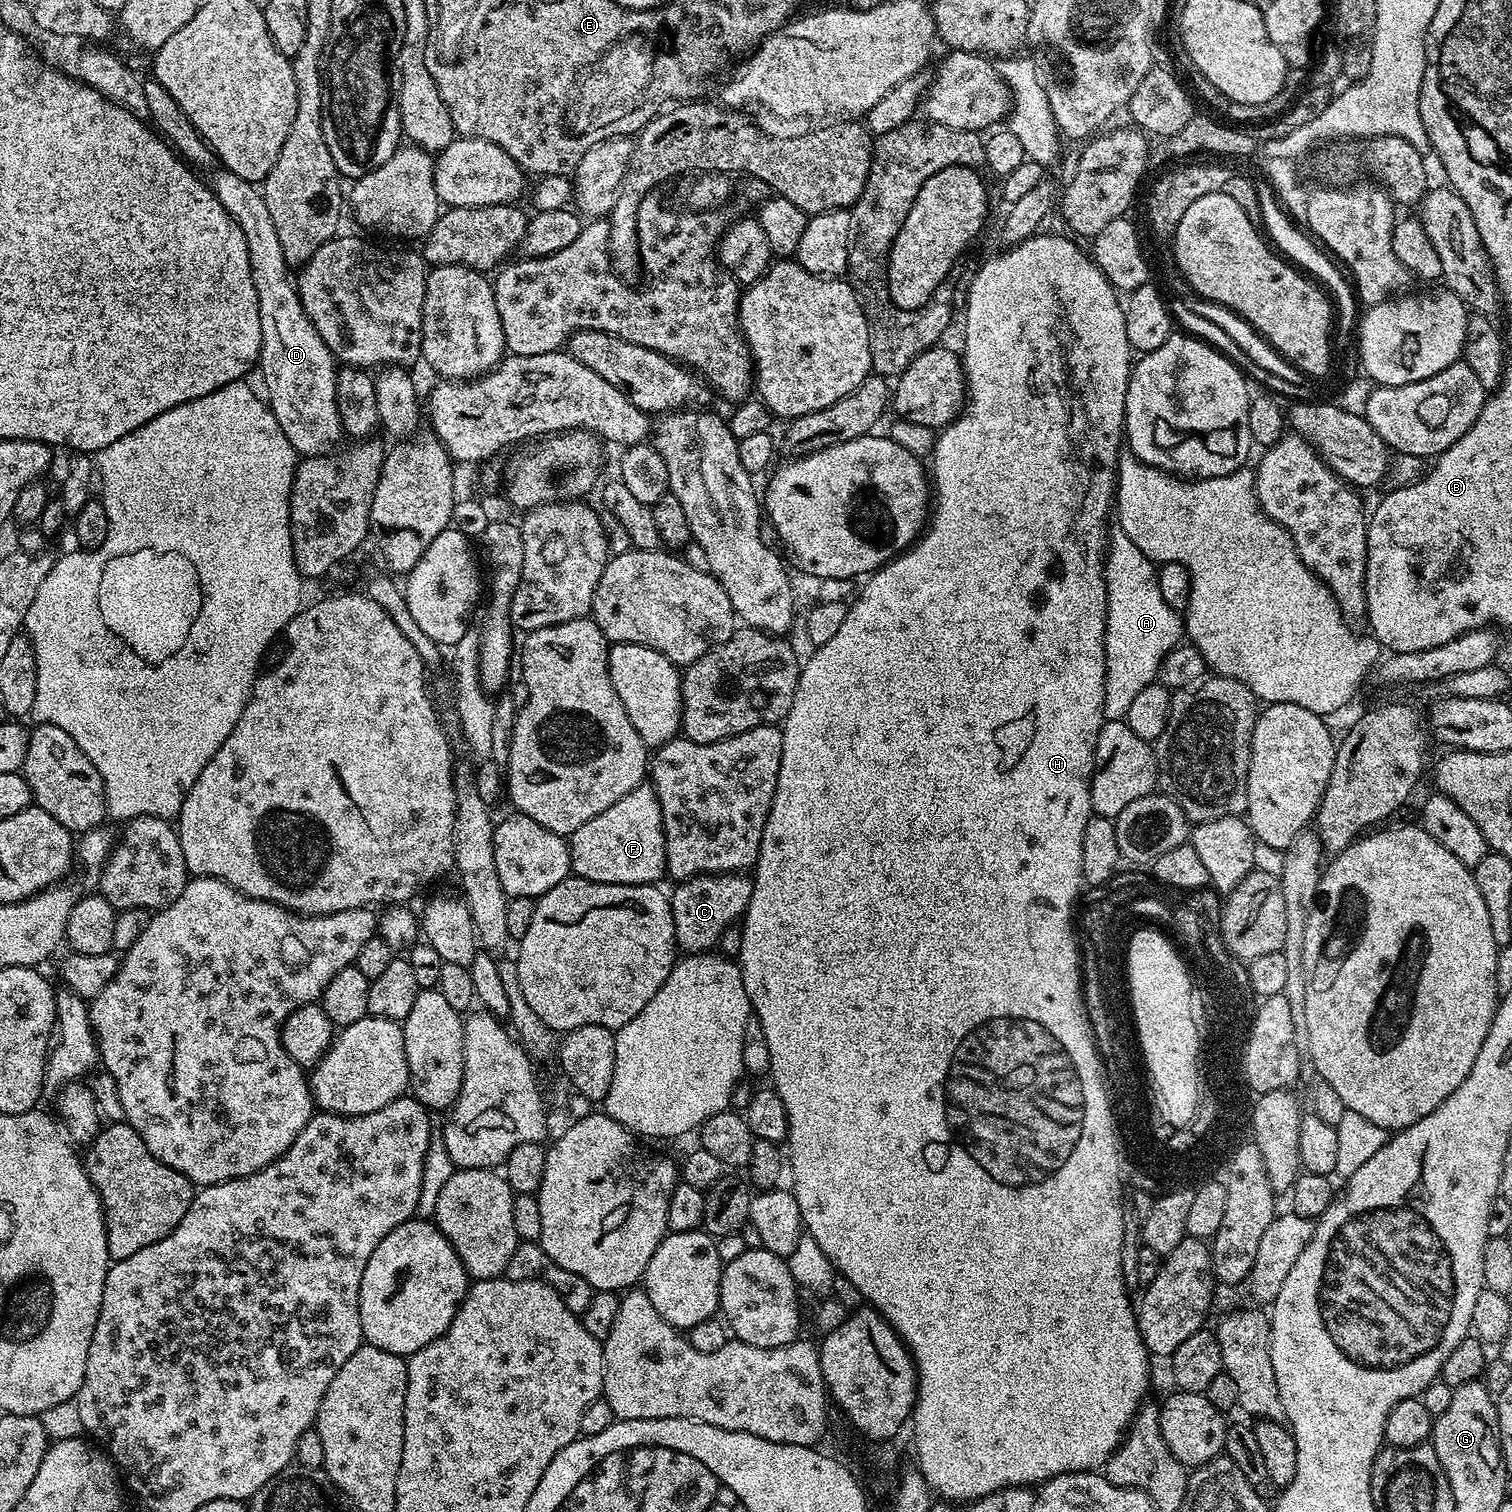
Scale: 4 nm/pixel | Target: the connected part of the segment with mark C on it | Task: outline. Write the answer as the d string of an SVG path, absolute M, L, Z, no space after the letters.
M739 872L692 876L670 892L676 943L685 953L707 952L717 947L720 935L733 927L750 906L752 880Z

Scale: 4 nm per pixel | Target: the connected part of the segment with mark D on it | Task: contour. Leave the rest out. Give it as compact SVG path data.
M225 168L215 169L211 176L209 187L223 208L238 222L247 240L251 278L258 294L259 321L262 325L258 366L268 392L267 396L265 390L269 408L299 455L325 453L331 449L332 442L344 434L337 408L337 361L301 306L295 283L291 275L288 276L290 265L285 262L278 232L259 187Z

